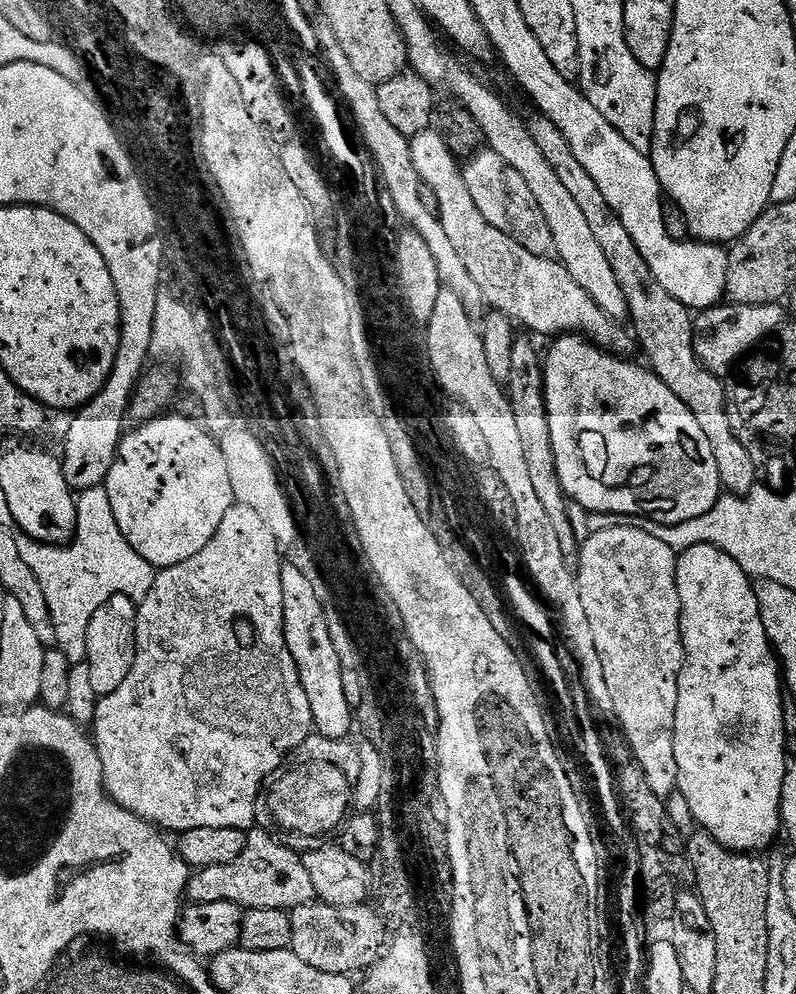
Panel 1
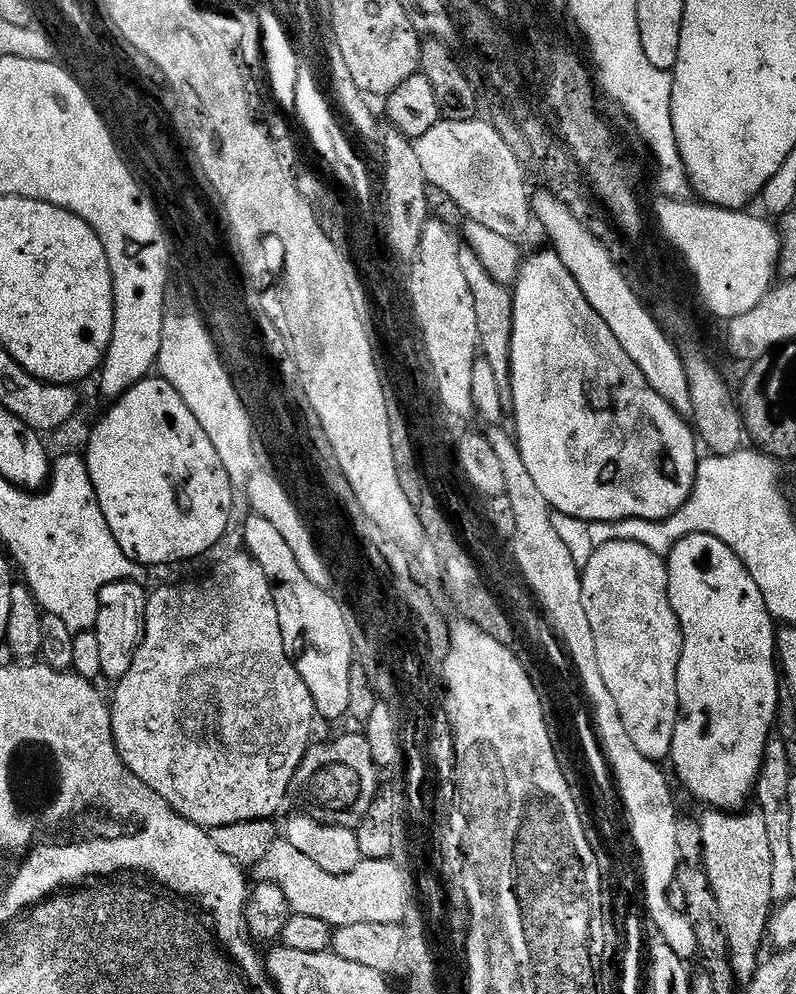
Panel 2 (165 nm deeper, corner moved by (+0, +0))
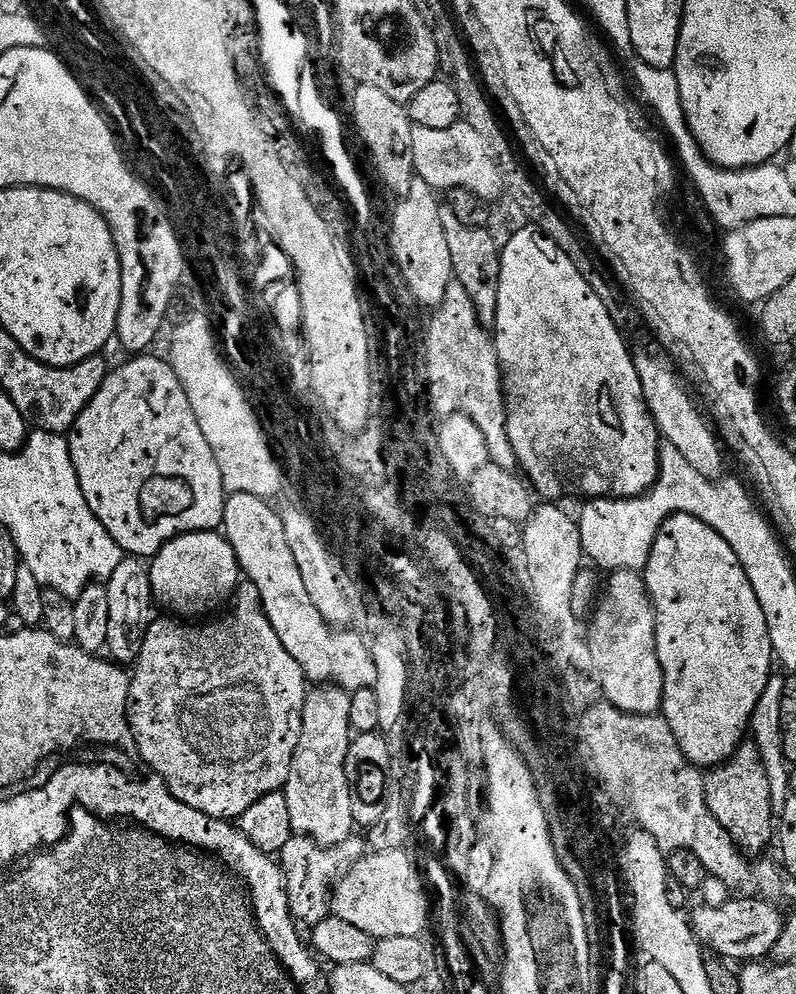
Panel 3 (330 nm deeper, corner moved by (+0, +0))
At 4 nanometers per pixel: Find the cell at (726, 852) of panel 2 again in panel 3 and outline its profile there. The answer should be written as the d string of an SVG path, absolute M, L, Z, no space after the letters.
M745 739L744 743L736 747L731 760L716 765L705 775L704 793L710 814L718 818L718 822L730 833L741 852L753 854L762 851L771 840L773 843L774 813L770 778L766 778L766 766L755 740Z

